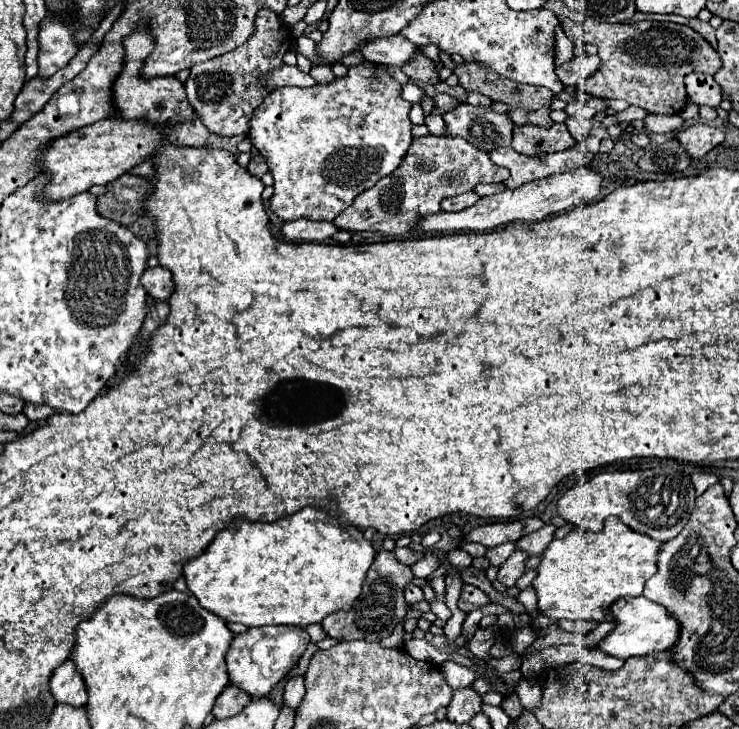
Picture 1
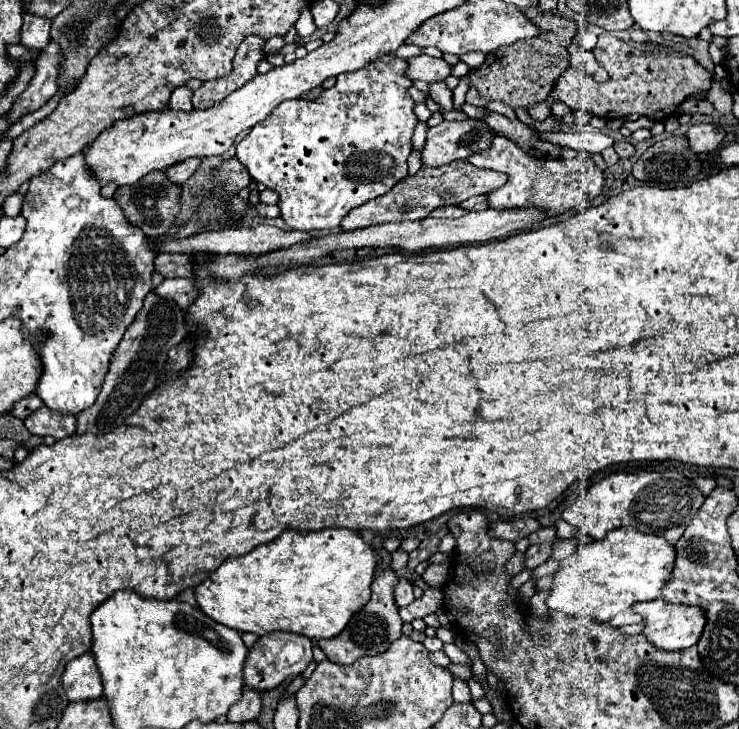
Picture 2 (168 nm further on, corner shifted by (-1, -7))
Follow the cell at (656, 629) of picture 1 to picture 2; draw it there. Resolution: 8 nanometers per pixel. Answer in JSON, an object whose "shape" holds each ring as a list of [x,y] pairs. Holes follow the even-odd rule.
{"shape":[[[663,599],[655,601],[645,601],[633,605],[633,611],[643,617],[643,631],[651,645],[657,649],[667,649],[667,651],[679,651],[695,645],[701,637],[701,631],[705,627],[705,613],[699,607],[687,607],[687,605],[669,605]]]}

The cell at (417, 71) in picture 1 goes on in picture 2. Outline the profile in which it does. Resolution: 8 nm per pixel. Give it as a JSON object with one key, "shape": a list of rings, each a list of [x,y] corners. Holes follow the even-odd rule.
{"shape":[[[433,81],[429,83],[429,97],[439,103],[441,111],[453,109],[453,93],[451,89],[445,85],[445,81]]]}

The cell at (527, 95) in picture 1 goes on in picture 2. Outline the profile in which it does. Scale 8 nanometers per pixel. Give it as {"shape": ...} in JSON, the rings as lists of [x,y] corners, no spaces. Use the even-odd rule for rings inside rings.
{"shape":[[[539,7],[523,9],[523,13],[533,23],[537,23],[541,35],[529,41],[517,41],[509,47],[499,47],[497,51],[487,55],[481,67],[469,71],[467,77],[471,87],[475,87],[481,97],[489,101],[501,101],[511,109],[529,111],[529,107],[543,103],[549,97],[557,77],[569,67],[567,47],[571,45],[571,39],[575,35],[575,23],[557,13],[543,13]]]}

